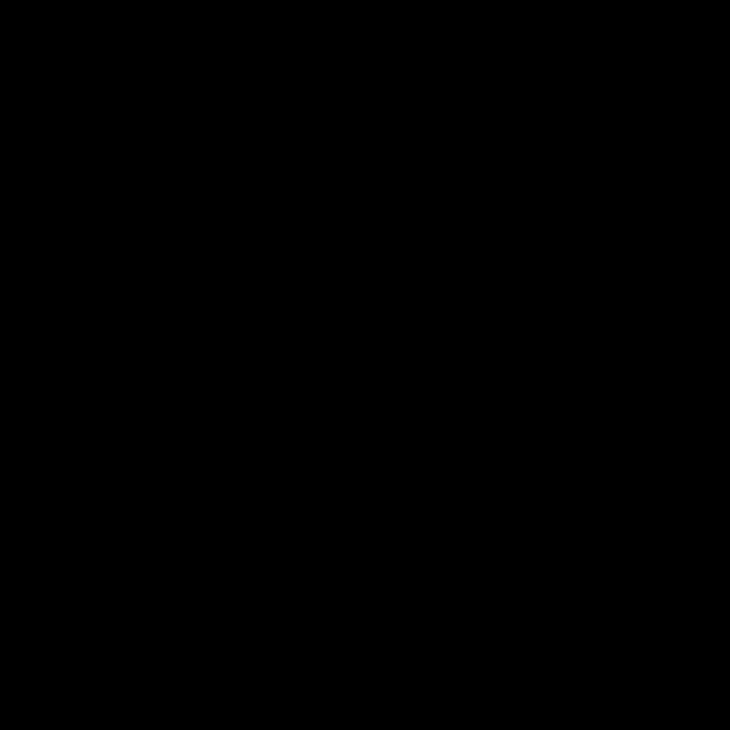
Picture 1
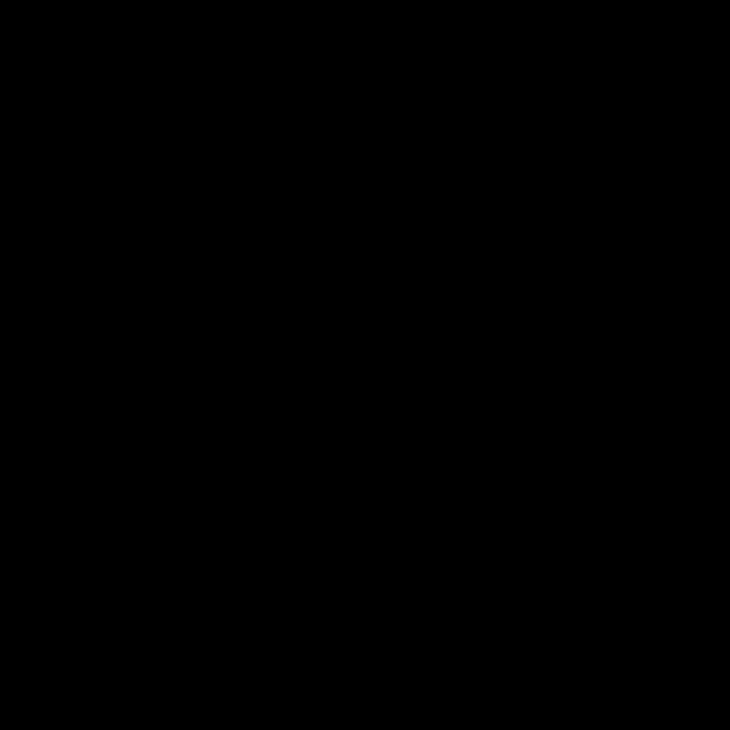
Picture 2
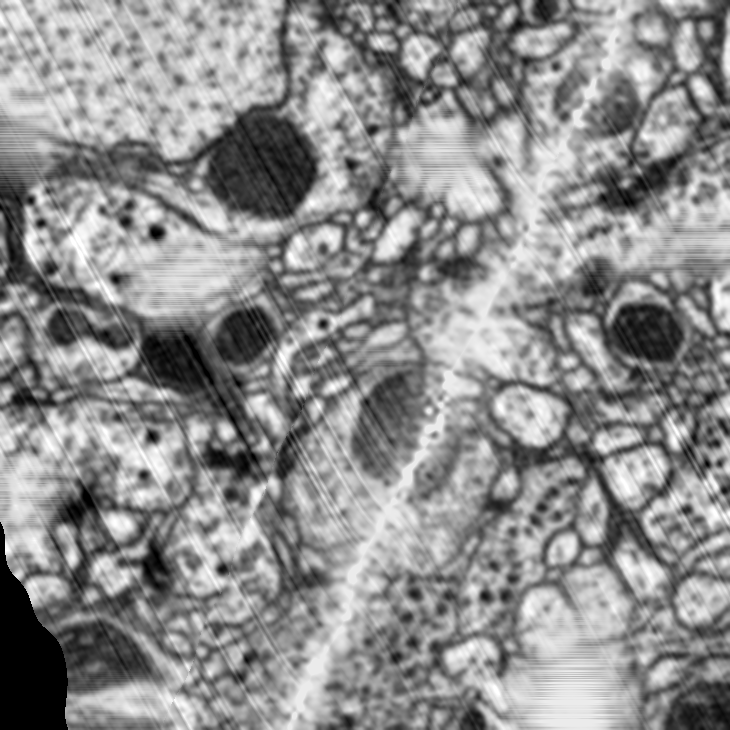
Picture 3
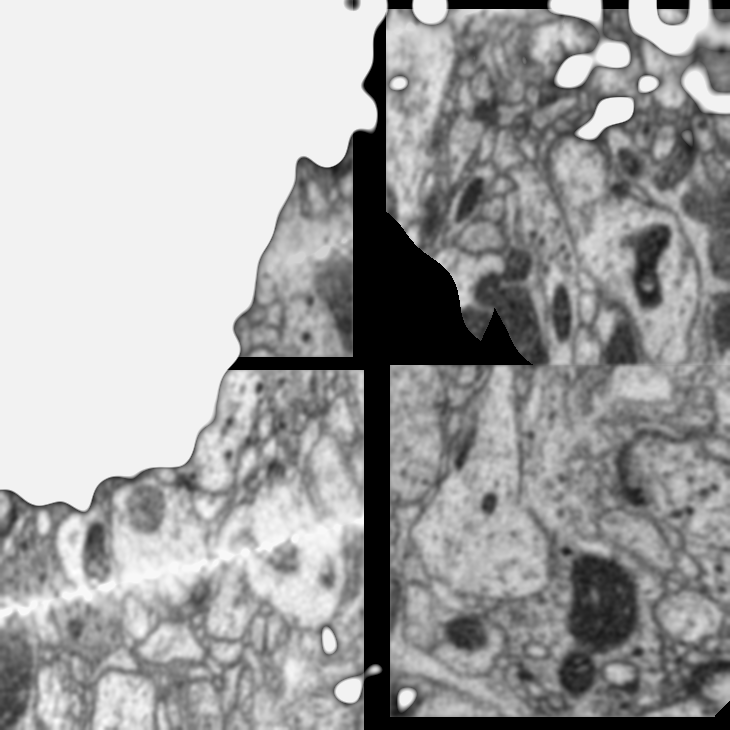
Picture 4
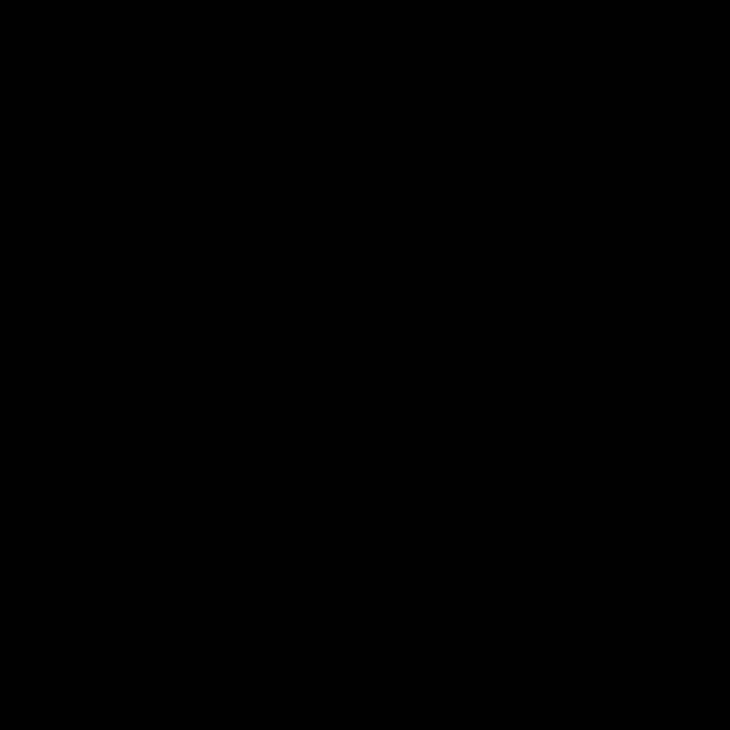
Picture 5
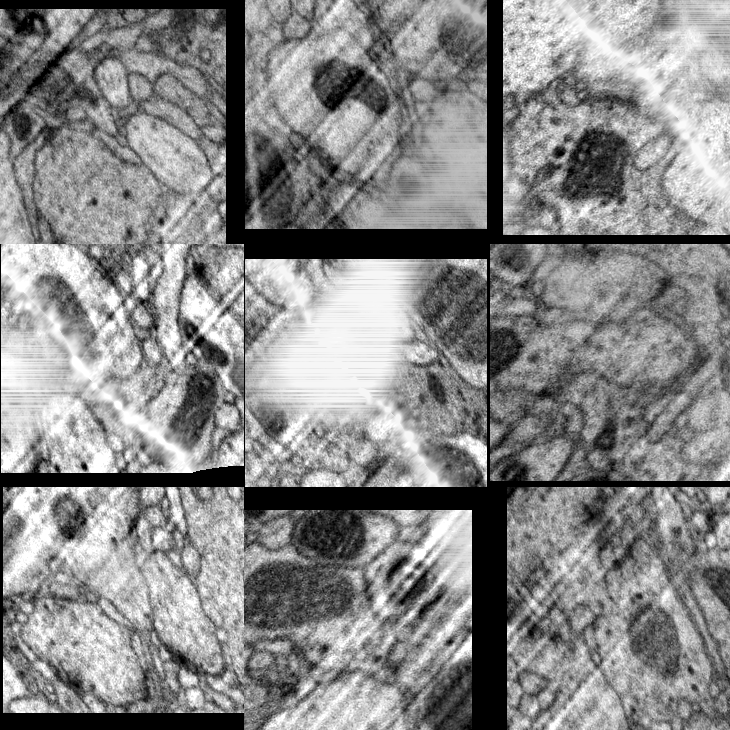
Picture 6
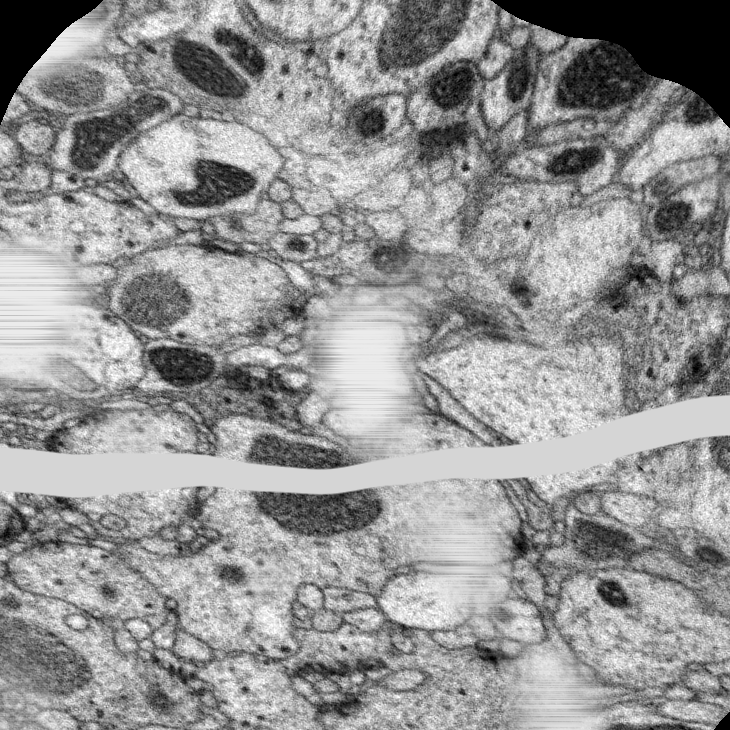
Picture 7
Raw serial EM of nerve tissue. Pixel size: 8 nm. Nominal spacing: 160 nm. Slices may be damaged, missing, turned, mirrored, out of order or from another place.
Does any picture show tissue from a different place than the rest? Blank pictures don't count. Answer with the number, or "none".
3

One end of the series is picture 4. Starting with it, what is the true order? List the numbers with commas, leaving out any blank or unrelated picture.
4, 6, 7

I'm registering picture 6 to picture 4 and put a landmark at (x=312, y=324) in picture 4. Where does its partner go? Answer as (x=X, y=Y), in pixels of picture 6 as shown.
(x=189, y=241)

